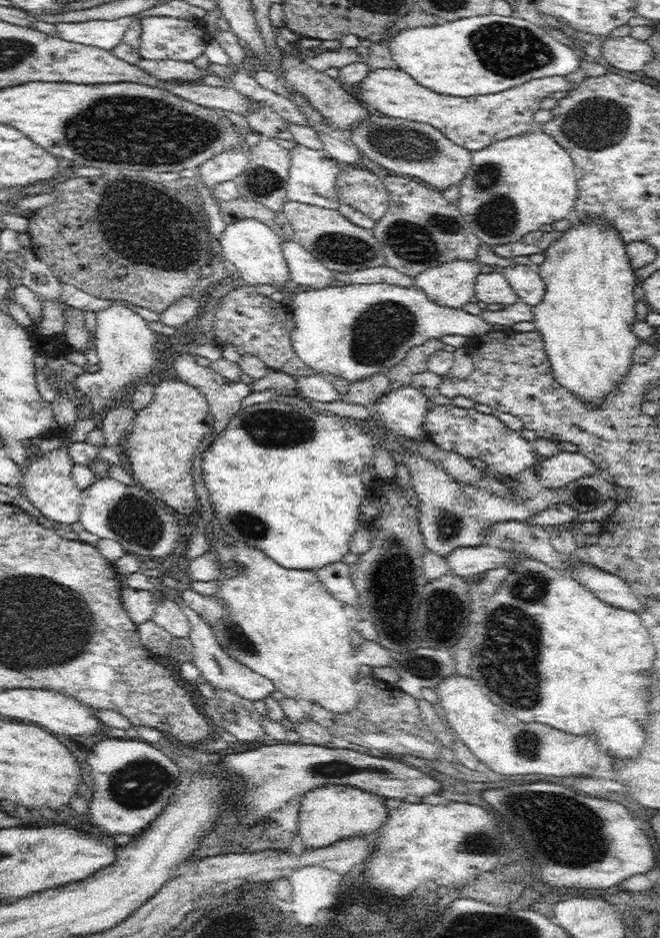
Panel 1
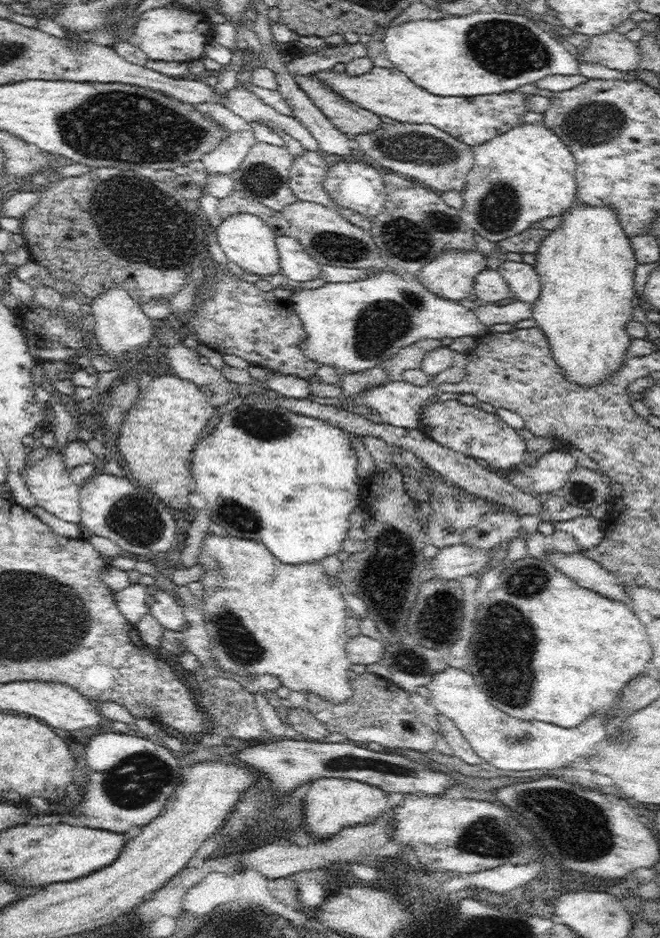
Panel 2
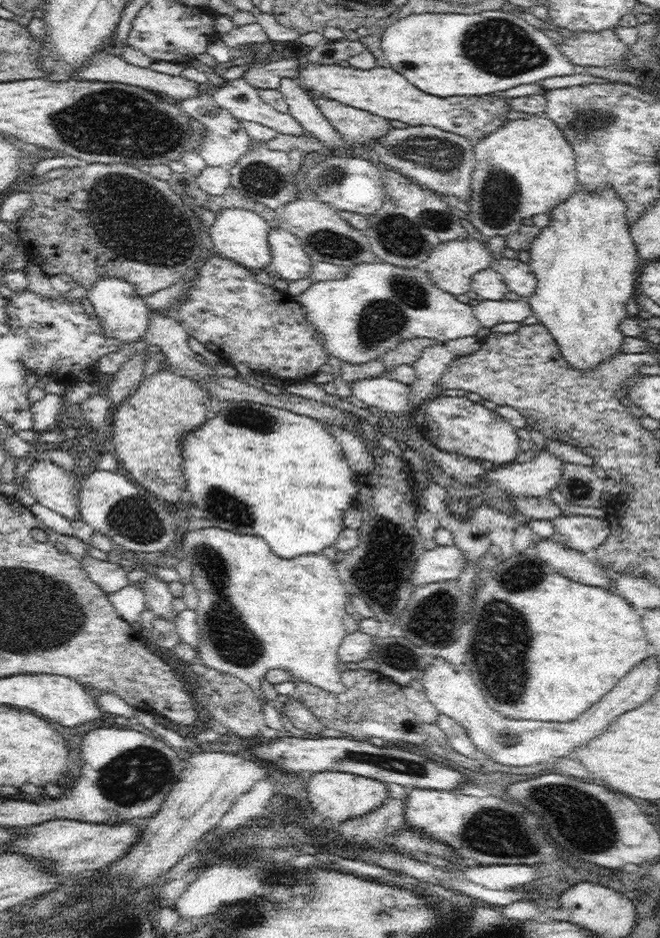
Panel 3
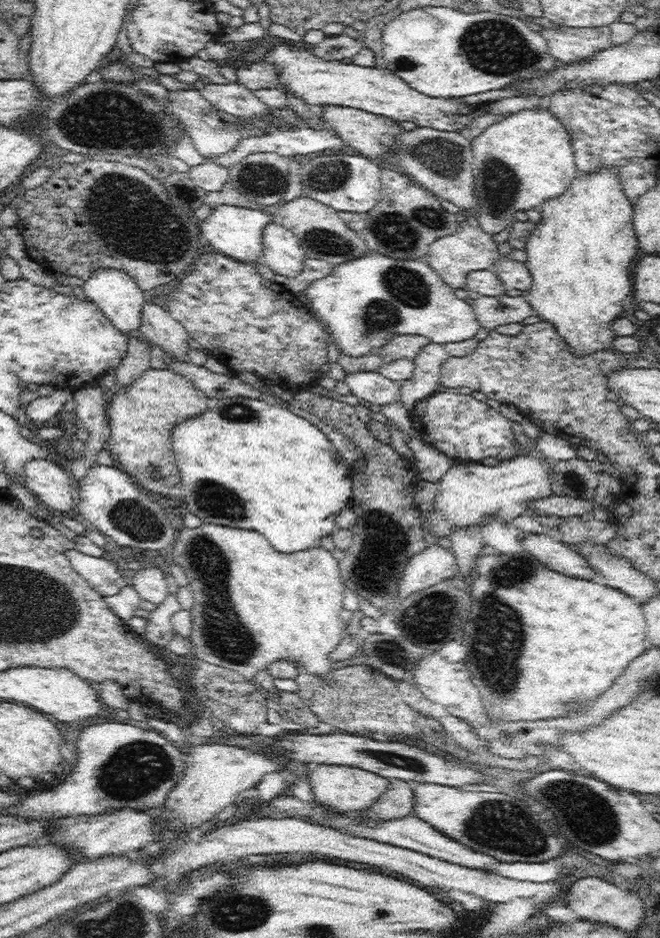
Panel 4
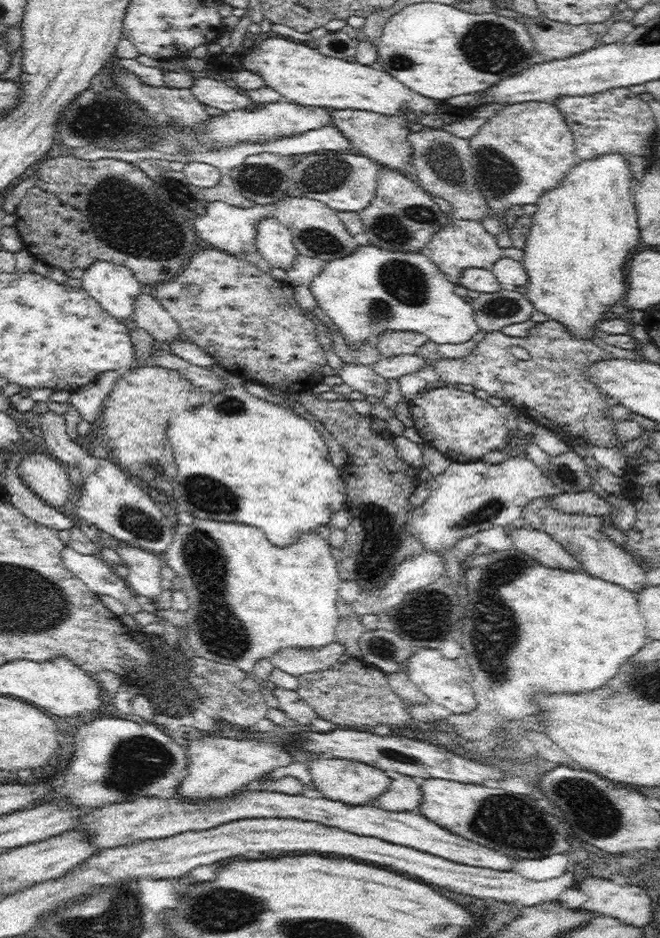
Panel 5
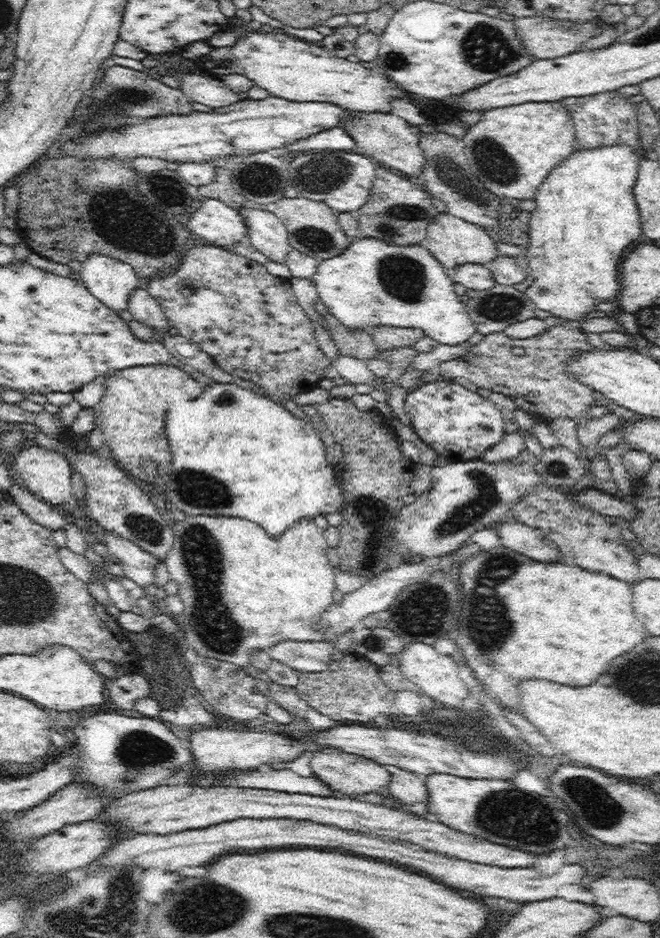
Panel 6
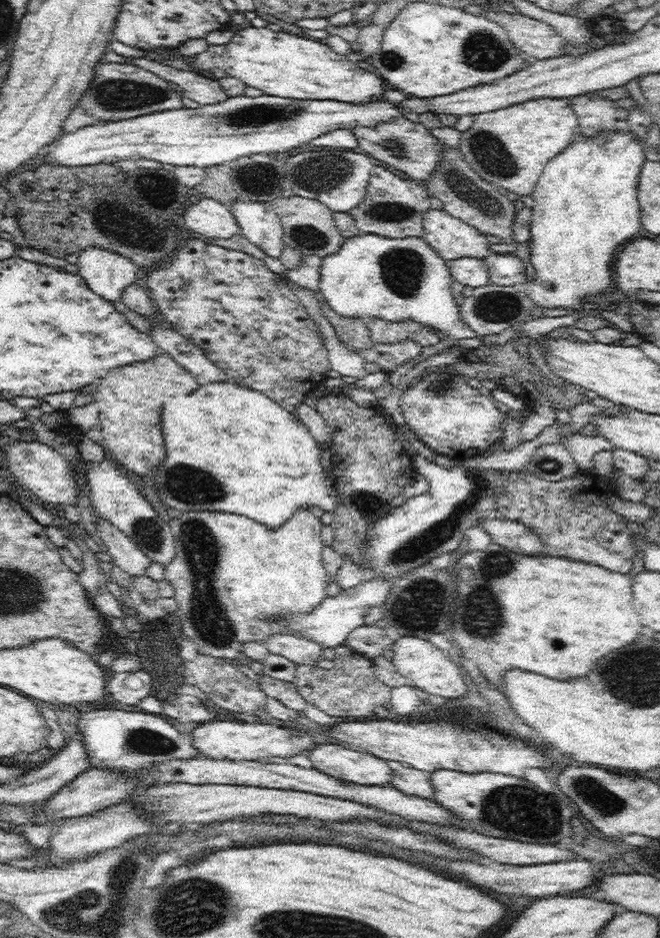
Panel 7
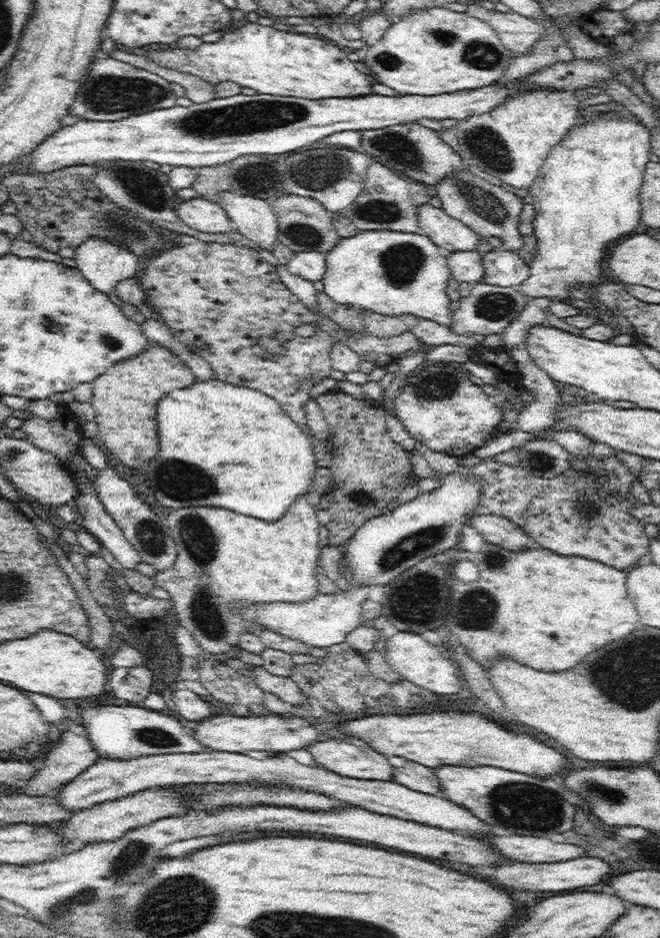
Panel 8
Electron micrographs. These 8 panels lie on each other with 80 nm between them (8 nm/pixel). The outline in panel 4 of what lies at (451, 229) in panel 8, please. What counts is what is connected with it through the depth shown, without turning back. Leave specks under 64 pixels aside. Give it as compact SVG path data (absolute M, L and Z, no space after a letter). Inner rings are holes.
M466 212L465 217L465 221L459 223L456 232L437 238L429 244L428 252L423 259L452 290L464 289L470 272L492 269L496 260L502 256L498 253L498 244L492 239L492 235L484 232L478 224L477 212Z

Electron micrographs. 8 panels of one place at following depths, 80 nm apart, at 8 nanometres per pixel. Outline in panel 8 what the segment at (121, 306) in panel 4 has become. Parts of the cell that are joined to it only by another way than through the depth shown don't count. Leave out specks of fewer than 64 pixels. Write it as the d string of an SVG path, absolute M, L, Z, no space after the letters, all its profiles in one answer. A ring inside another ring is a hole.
M88 237L75 249L77 268L104 294L115 292L118 282L139 275L138 257L118 241Z

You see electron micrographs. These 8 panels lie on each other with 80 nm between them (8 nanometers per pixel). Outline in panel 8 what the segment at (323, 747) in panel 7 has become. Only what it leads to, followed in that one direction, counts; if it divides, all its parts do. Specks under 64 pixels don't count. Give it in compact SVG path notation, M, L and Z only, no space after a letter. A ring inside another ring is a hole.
M341 739L320 740L307 750L319 766L343 777L364 780L393 780L393 768L386 755L373 750L370 745L355 746Z

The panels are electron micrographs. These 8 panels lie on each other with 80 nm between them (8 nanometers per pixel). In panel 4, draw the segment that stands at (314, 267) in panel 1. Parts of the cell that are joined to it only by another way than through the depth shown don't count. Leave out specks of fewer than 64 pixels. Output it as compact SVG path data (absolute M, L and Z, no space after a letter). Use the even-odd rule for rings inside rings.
M279 221L265 226L262 235L262 258L277 275L294 278L302 272L304 249L295 234Z

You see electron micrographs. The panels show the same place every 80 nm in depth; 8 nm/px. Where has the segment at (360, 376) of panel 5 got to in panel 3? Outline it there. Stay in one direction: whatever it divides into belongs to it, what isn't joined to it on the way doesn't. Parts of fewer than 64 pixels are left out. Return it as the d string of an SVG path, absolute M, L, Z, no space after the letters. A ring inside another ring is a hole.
M382 374L379 377L360 379L351 384L351 394L368 406L376 406L381 415L413 418L414 408L409 407L410 387L404 382Z

